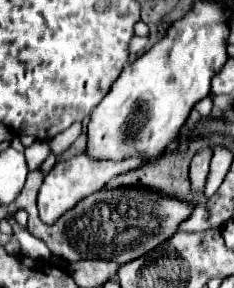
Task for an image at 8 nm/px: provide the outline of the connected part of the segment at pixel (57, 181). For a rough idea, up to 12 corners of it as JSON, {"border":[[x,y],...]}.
{"border":[[140,158],[58,162],[38,192],[40,220],[54,224]]}

